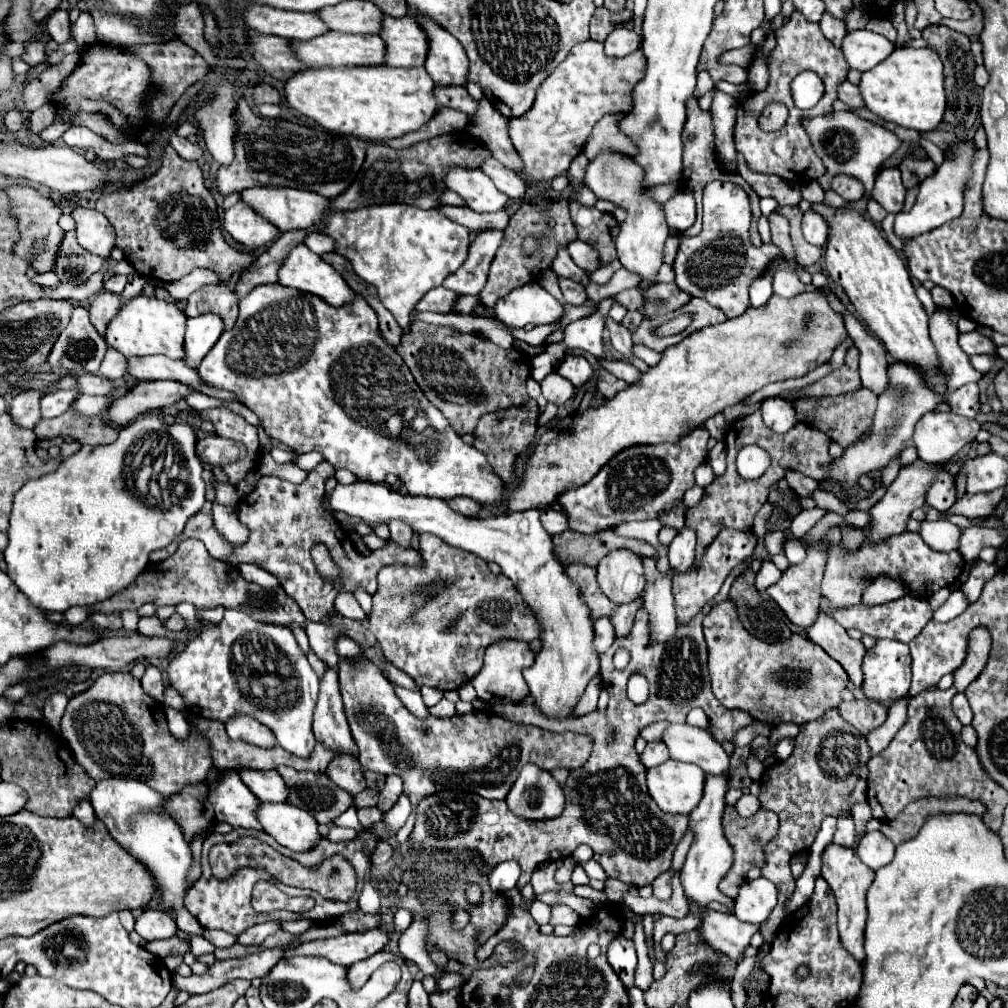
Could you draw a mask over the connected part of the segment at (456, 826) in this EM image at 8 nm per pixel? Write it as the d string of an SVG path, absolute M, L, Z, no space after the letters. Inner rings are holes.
M640 608L630 634L616 638L614 644L600 656L602 684L610 694L606 712L590 712L582 718L568 716L566 720L556 720L542 716L542 712L532 704L498 702L493 705L494 714L514 724L532 724L554 733L572 731L592 734L594 752L590 760L582 768L570 772L564 784L566 808L560 818L548 822L524 822L508 810L506 802L484 800L458 790L442 790L440 794L428 796L424 802L420 802L410 840L430 848L478 850L488 866L496 866L504 860L516 860L522 866L518 888L524 888L530 882L534 868L542 860L566 858L580 844L588 844L598 854L604 854L608 848L612 848L616 856L604 854L604 872L612 878L624 880L626 884L634 884L636 888L650 886L662 872L670 870L672 854L688 828L688 816L662 812L648 794L646 768L634 752L634 740L638 738L640 730L658 720L684 722L690 708L698 706L710 718L712 736L716 736L718 742L732 742L734 734L754 720L748 712L724 708L710 690L708 648L702 634L704 614L706 610L686 624L678 622L676 634L662 644L650 638L648 612ZM618 648L626 648L630 652L630 662L624 670L616 670L612 664L614 652ZM632 674L644 674L648 678L650 696L644 704L634 704L626 696L626 682Z

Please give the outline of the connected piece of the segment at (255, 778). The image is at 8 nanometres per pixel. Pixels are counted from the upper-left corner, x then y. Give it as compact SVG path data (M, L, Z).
M244 768L240 770L242 782L262 800L262 802L286 802L288 800L288 788L282 776L276 770L252 770Z

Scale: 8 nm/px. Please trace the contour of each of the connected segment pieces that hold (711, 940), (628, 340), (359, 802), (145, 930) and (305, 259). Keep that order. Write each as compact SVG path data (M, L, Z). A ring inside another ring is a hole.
M704 908L704 910L690 910L690 914L704 914L702 930L706 942L714 946L714 950L726 954L736 964L744 958L744 950L750 942L750 936L760 930L760 926L748 926L730 912L728 914L710 912L708 908Z
M610 316L604 318L604 328L610 332L612 346L626 356L632 356L632 334L618 322L614 322Z
M366 789L354 797L354 805L356 808L372 807L378 803L379 794L373 789Z
M148 908L142 912L142 916L136 920L136 932L144 938L144 940L164 940L164 938L172 938L176 932L176 922L172 916L168 916L168 912L164 910L156 910L156 908Z
M302 244L290 252L278 276L282 286L314 294L330 306L346 306L354 302L354 292L344 278L340 278L332 266L328 266L318 254L312 254Z

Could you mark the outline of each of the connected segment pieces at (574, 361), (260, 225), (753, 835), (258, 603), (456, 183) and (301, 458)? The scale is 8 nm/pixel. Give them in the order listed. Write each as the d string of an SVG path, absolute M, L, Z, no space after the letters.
M568 354L564 360L562 360L562 364L558 366L558 370L556 370L560 376L564 376L564 378L568 378L572 384L574 384L574 388L582 388L584 384L588 384L590 380L594 380L594 368L592 368L592 364L584 358L584 356L572 356L572 354Z
M242 200L226 210L224 230L248 250L260 250L276 240L278 228L262 218L256 210L246 206Z
M726 806L723 815L723 828L725 837L730 842L732 850L734 850L734 864L728 870L728 874L724 876L724 880L720 882L720 892L722 894L726 894L730 898L736 898L740 886L746 880L746 872L750 868L754 868L754 866L762 866L764 864L764 842L770 842L776 836L776 826L778 826L778 818L770 810L760 808L754 816L742 818L734 810L734 806Z
M192 538L184 540L174 552L174 556L170 556L168 560L158 564L148 564L146 570L134 580L134 584L130 584L128 588L120 590L118 594L114 594L104 602L94 604L94 608L108 614L124 608L138 610L146 602L152 602L156 606L176 606L180 602L192 602L196 608L216 608L216 606L236 608L236 610L244 610L250 618L258 622L276 622L282 626L288 626L290 622L298 622L300 626L304 626L306 620L304 614L300 614L296 602L292 602L292 598L288 598L282 588L266 590L252 582L246 582L234 564L212 558L204 550L204 544Z
M456 170L448 174L446 186L460 194L468 208L476 212L498 212L508 204L508 196L482 170Z
M314 451L304 454L298 454L298 456L296 456L295 464L301 469L309 472L313 470L323 460L323 456L319 452Z

